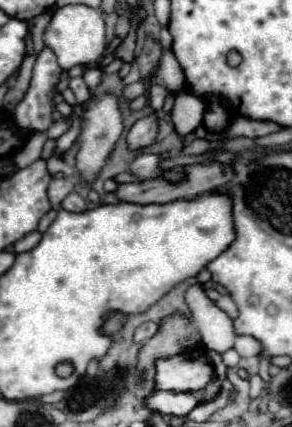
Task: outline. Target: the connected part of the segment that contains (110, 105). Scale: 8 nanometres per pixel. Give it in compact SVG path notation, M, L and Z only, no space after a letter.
M76 76L70 80L68 84L76 96L78 102L86 104L86 112L84 112L84 126L82 126L82 132L80 132L80 150L78 150L78 156L76 156L76 170L80 172L80 176L88 182L92 182L98 174L98 170L104 166L106 158L110 156L112 148L114 148L114 142L120 138L124 126L122 126L122 116L120 116L120 110L118 110L118 102L112 94L106 94L104 98L100 100L90 100L90 92L88 92L88 86L84 84L82 76Z

